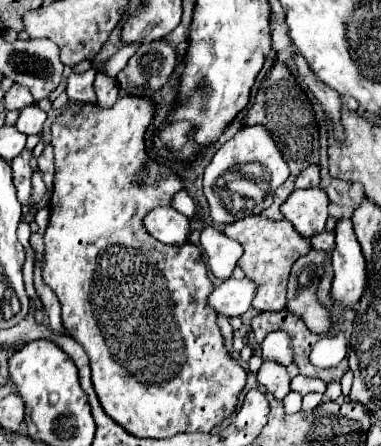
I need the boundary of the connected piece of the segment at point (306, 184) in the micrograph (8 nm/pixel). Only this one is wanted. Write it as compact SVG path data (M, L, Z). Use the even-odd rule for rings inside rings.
M312 164L308 166L298 178L296 178L296 188L314 188L320 184L320 166Z

